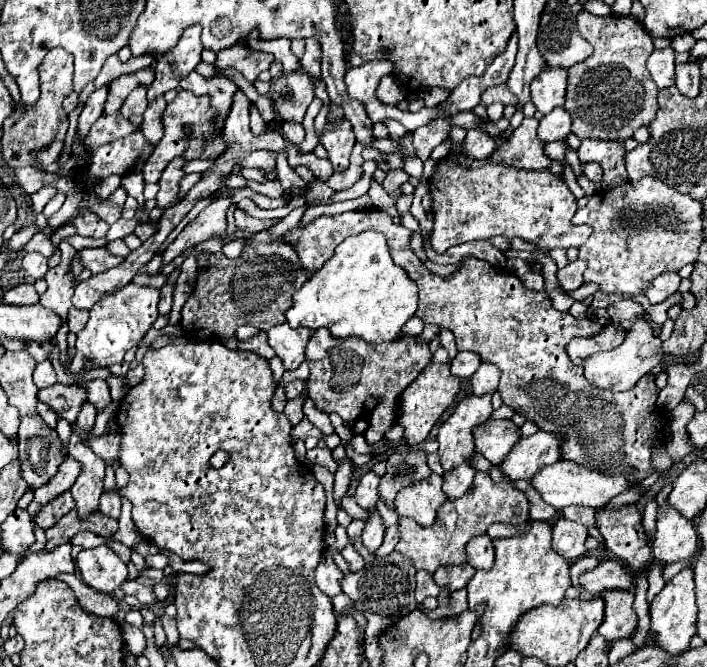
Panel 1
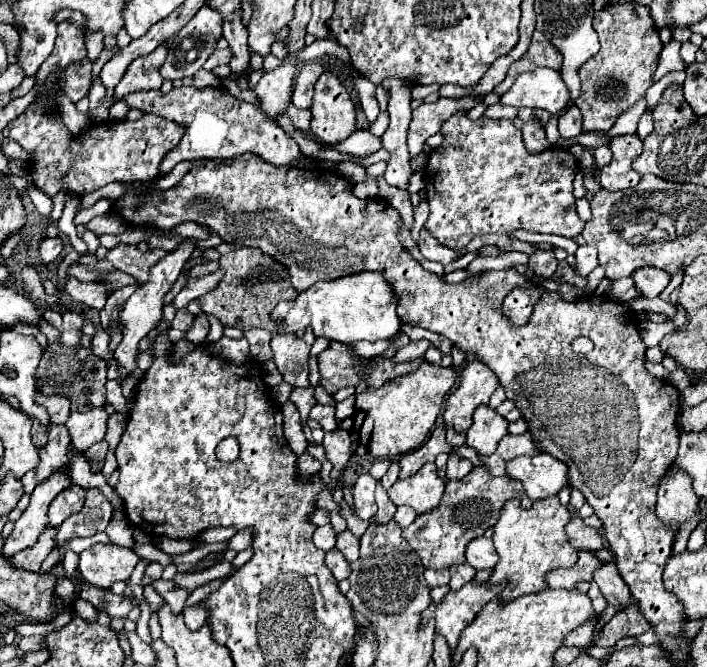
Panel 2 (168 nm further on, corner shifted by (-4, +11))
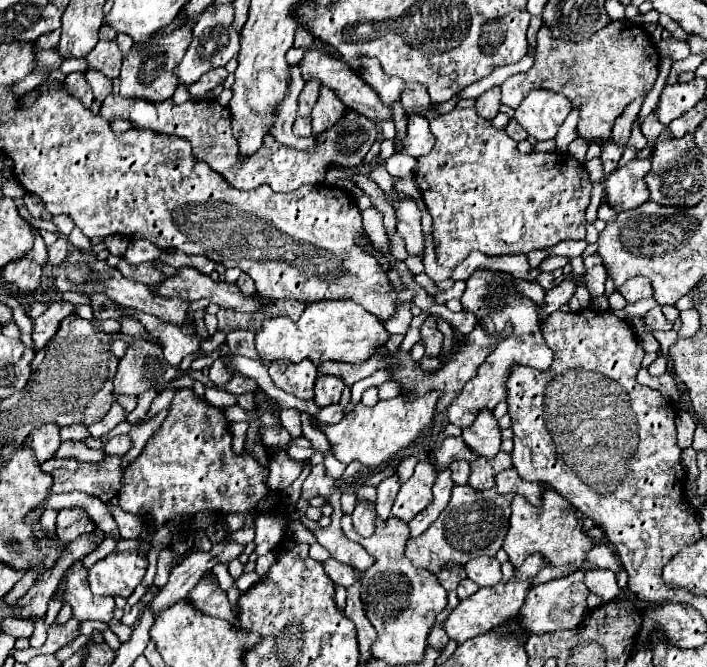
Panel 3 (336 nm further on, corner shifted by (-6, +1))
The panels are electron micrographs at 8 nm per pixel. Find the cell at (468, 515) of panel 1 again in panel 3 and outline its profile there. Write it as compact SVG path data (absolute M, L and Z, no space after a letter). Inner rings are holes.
M454 486L452 498L438 520L418 538L410 538L406 544L406 558L420 568L426 568L432 574L438 574L446 562L466 564L478 556L496 556L502 548L504 536L508 532L508 518L510 518L510 502L512 494L496 494L494 488L490 490L474 490L466 486Z

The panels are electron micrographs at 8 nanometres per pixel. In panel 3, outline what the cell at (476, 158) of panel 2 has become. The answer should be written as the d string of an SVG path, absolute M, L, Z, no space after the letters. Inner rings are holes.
M456 108L430 120L436 144L430 154L420 156L414 168L414 180L422 192L426 208L434 220L434 244L438 264L454 270L472 250L486 256L528 254L532 250L556 246L562 240L584 240L586 208L590 204L592 182L578 160L566 152L520 154L516 142L480 118L474 108Z

